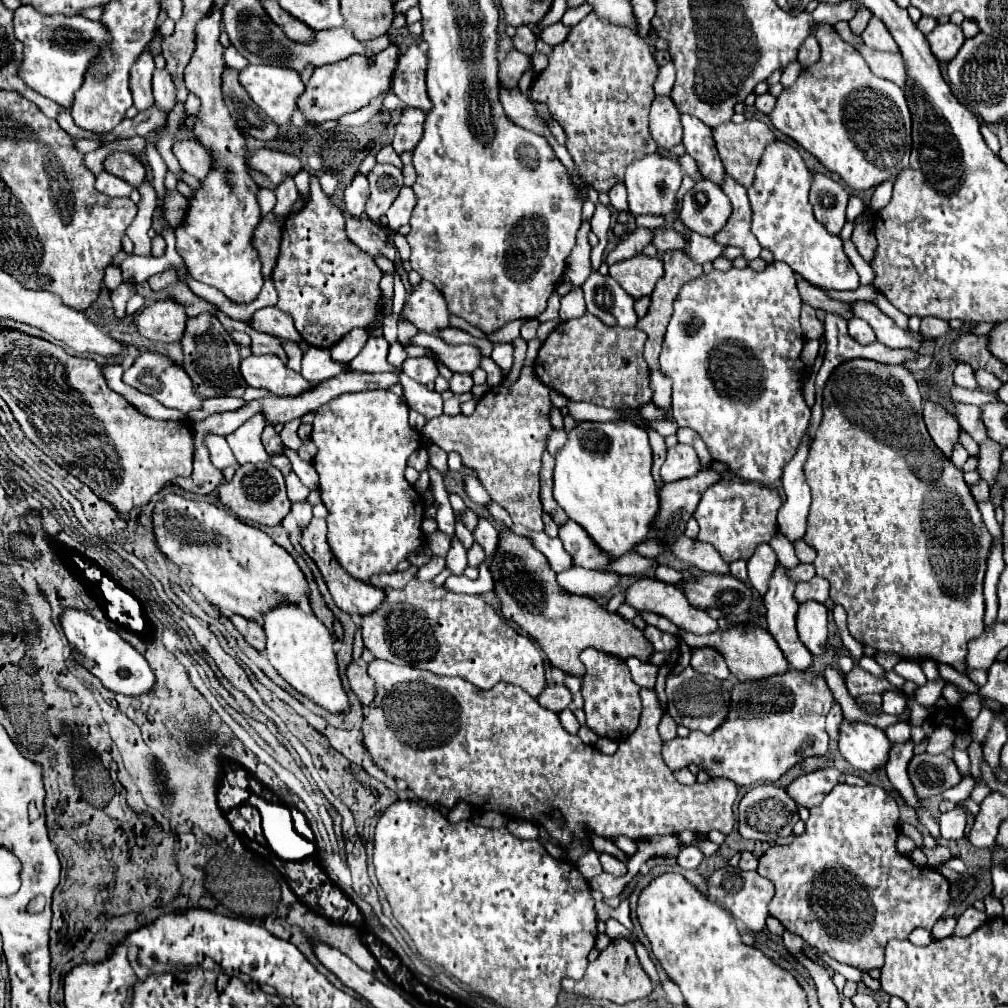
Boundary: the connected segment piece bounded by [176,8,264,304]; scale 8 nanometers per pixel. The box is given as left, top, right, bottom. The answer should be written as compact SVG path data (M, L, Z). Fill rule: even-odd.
M216 8L198 20L196 48L184 72L186 88L202 100L194 134L202 146L212 150L214 168L202 180L202 188L194 190L184 224L176 228L176 250L184 258L194 280L218 288L236 304L246 304L260 294L264 284L260 260L250 242L252 232L260 222L260 208L256 202L258 186L248 174L244 136L222 100L220 76L224 70L224 48L220 44L220 20L222 14Z

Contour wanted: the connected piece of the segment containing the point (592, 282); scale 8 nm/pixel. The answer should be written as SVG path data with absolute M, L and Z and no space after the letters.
M600 272L590 274L582 286L586 310L602 320L606 326L632 328L638 322L634 312L634 298L628 296L616 280L602 276Z

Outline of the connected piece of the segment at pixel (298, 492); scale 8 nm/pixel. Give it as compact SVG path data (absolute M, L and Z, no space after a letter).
M292 471L285 477L288 498L291 502L306 500L310 493L310 489L302 485L298 476Z

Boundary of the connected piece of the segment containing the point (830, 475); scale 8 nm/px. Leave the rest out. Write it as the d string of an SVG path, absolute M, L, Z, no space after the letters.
M848 360L832 372L828 384L824 386L824 416L816 436L810 444L808 460L804 464L806 482L812 490L812 504L806 524L806 542L816 548L818 556L814 560L816 574L830 582L830 598L834 604L842 604L848 612L848 630L864 646L876 648L878 652L900 654L904 658L934 658L938 662L954 666L958 672L966 670L964 656L966 644L984 632L984 574L986 556L992 546L992 536L988 534L978 504L970 494L968 484L958 470L932 442L924 420L922 420L922 396L916 378L904 366L880 364L876 360Z

